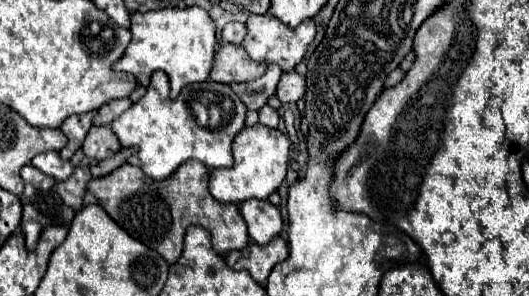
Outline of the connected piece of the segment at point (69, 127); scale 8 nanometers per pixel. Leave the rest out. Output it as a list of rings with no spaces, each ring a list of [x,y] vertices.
[[[87,112],[87,114],[79,114],[79,116],[69,116],[63,126],[61,126],[61,132],[67,136],[67,146],[59,152],[61,160],[69,160],[73,156],[73,152],[81,146],[89,126],[91,126],[91,118],[95,116],[95,112]]]

